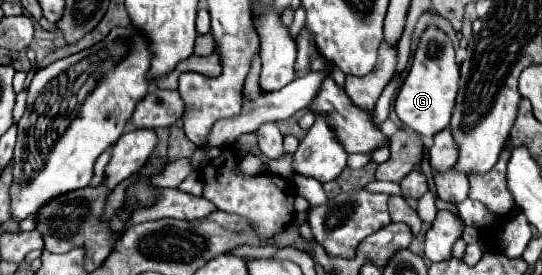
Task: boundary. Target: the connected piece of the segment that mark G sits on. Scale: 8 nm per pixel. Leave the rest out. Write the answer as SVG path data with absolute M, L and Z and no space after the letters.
M427 26L427 30L419 38L409 74L397 94L395 112L407 128L427 138L435 136L437 132L449 126L457 90L459 90L459 66L455 62L453 44L441 28Z

